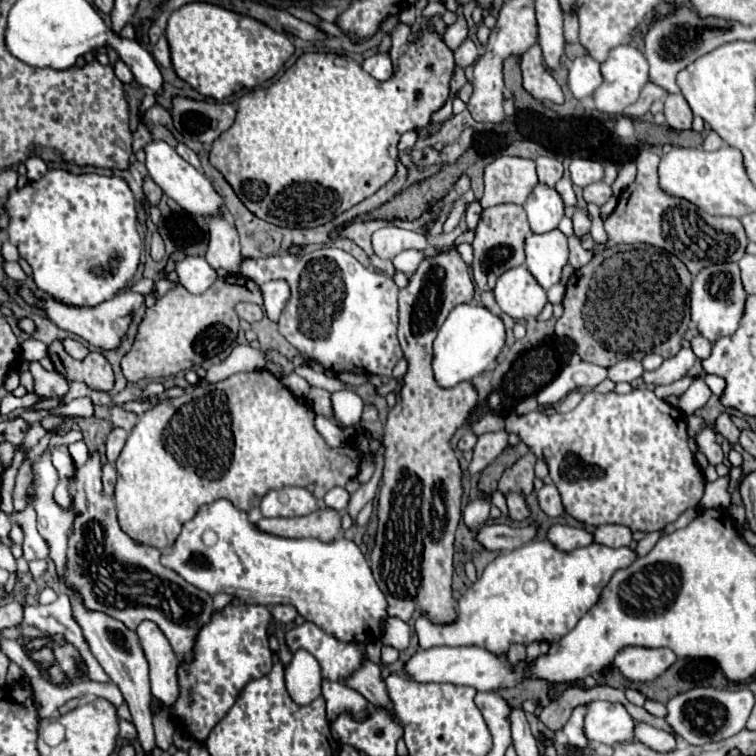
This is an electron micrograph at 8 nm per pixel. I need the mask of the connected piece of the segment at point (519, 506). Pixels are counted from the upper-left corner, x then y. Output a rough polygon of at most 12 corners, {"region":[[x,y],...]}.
{"region":[[508,493],[510,517],[522,521],[528,517],[528,505],[520,493]]}

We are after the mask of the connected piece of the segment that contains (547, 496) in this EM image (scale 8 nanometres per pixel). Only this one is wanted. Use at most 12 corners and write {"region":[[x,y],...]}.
{"region":[[556,485],[538,491],[540,509],[548,517],[564,513]]}

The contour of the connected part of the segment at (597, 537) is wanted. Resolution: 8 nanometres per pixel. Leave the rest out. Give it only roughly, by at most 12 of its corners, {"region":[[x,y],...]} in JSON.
{"region":[[600,525],[594,541],[620,547],[630,545],[632,529],[626,525]]}

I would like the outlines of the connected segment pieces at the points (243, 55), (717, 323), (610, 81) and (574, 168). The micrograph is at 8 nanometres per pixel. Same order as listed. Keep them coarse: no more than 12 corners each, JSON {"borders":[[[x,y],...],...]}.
{"borders":[[[204,1],[168,19],[178,77],[218,101],[272,79],[284,33]],[[736,263],[702,269],[690,315],[702,337],[734,335],[746,291]],[[612,49],[600,65],[598,111],[620,115],[650,79],[644,53]],[[572,159],[570,181],[578,187],[596,183],[604,175],[592,159]]]}

